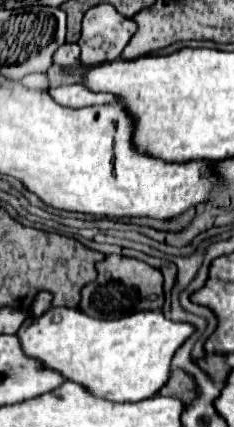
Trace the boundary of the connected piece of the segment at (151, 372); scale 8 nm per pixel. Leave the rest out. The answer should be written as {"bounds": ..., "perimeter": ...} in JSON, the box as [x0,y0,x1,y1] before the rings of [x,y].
{"bounds":[17,308,193,402],"perimeter":[[[49,308],[39,318],[27,318],[17,330],[25,356],[81,384],[93,396],[111,402],[151,398],[169,380],[175,350],[193,334],[191,324],[167,320],[161,312],[135,312],[117,320],[89,318],[77,308]]]}

